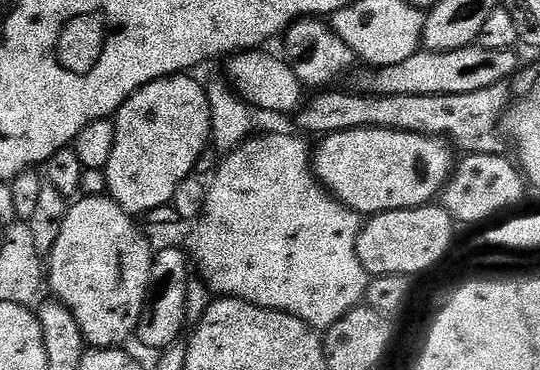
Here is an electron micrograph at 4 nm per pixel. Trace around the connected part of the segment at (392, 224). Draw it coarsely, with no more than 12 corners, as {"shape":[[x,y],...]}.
{"shape":[[441,206],[379,212],[358,257],[371,277],[434,268],[451,251]]}

